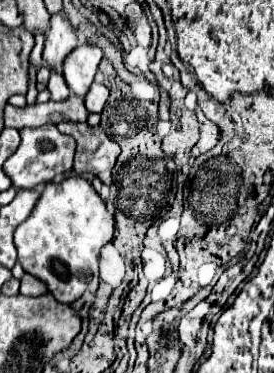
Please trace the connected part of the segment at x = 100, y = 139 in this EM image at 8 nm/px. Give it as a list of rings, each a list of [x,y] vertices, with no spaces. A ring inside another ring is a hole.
[[[59,123],[57,129],[77,141],[73,171],[77,175],[93,173],[105,185],[111,185],[111,169],[119,157],[119,145],[101,127],[89,127],[87,123]]]

